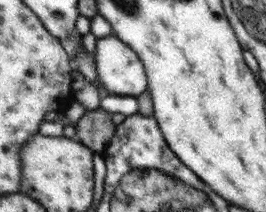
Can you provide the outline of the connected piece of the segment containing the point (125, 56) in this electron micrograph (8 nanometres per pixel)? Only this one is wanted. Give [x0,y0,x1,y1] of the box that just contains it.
[95,34,147,97]

